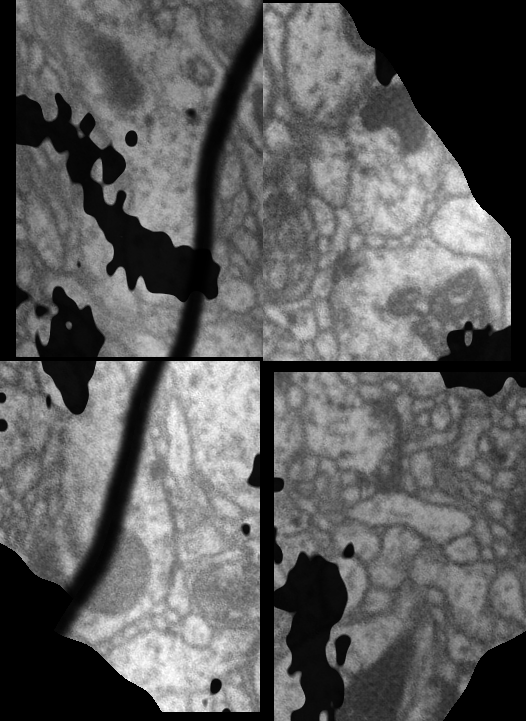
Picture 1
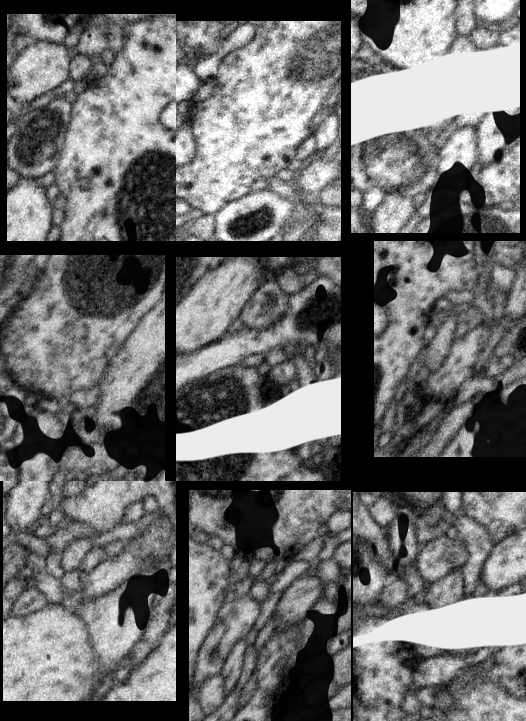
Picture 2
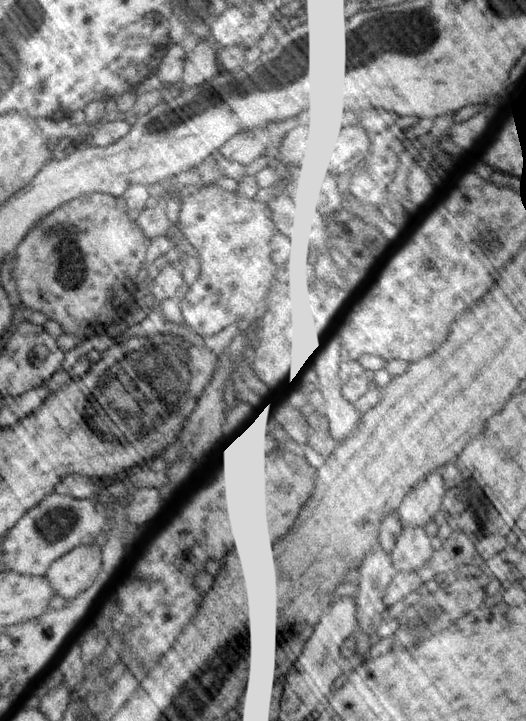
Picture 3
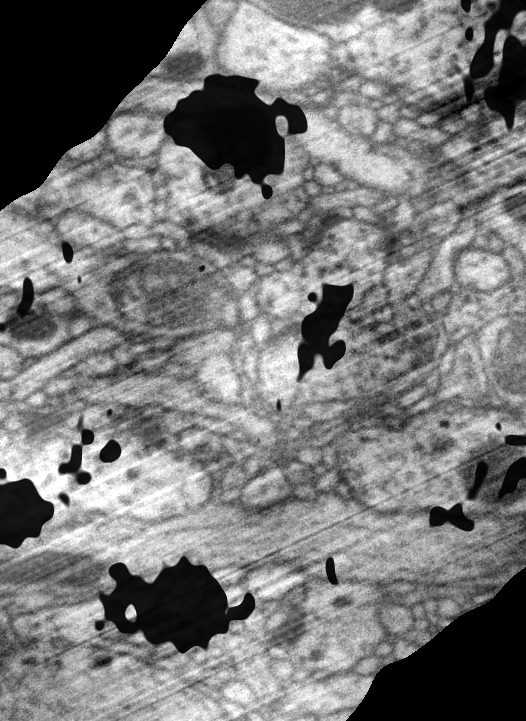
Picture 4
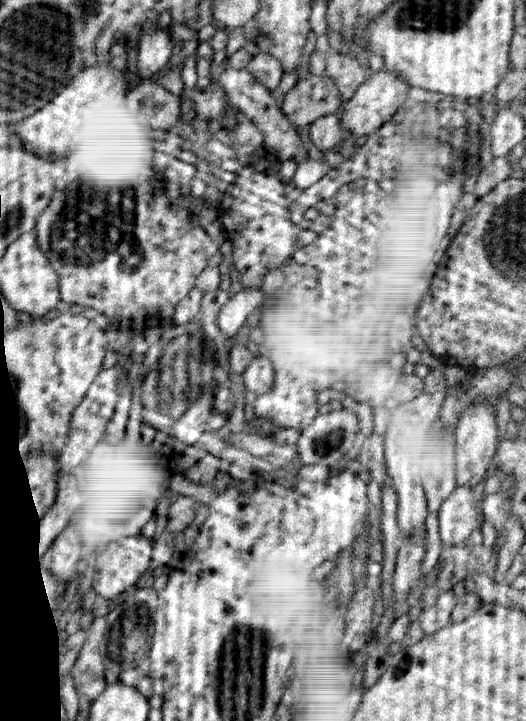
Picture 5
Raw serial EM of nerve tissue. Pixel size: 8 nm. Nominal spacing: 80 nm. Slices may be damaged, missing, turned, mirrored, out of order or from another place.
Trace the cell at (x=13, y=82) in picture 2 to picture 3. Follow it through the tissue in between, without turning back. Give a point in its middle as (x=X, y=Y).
(x=77, y=570)

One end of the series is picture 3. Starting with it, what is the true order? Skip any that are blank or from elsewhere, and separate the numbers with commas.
3, 4, 1, 5, 2

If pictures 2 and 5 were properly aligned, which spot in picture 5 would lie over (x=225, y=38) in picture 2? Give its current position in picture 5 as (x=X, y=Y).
(x=284, y=242)

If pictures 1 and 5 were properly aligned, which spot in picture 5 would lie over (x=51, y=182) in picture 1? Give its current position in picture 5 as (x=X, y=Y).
(x=358, y=631)

